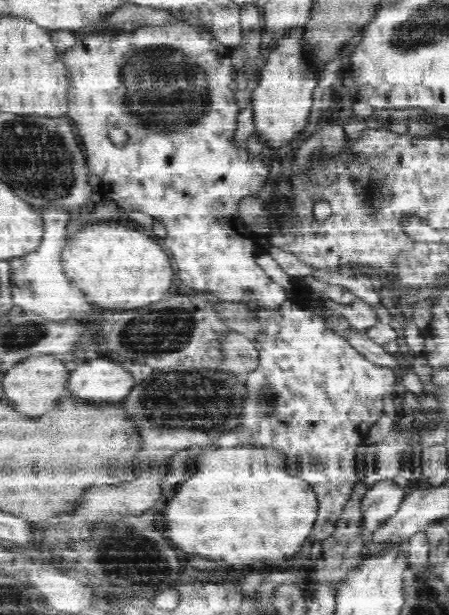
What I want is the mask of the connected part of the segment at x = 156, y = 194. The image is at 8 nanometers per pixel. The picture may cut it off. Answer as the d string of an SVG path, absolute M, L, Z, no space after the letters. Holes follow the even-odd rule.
M180 23L177 25L162 26L141 25L141 27L133 31L110 30L84 34L81 38L77 38L75 44L65 50L62 55L67 70L68 94L70 94L68 96L68 116L72 116L76 120L76 126L80 130L82 145L88 158L88 168L92 168L92 174L102 176L102 186L104 186L102 192L104 192L104 198L110 198L110 200L118 202L118 206L122 206L122 208L140 208L140 211L163 221L167 234L161 243L164 246L168 246L166 248L167 252L172 252L172 256L176 260L176 266L178 266L178 272L180 272L178 276L182 283L193 290L219 292L220 302L243 302L256 307L279 307L286 302L294 302L312 308L317 303L318 314L326 322L326 327L336 332L336 335L344 337L346 340L350 339L350 332L356 330L352 329L352 324L344 318L344 314L334 312L328 306L323 306L320 298L324 295L321 291L324 288L320 288L320 284L310 284L310 288L308 288L308 284L306 286L302 284L302 280L308 280L308 278L290 277L290 280L292 280L292 288L286 292L284 286L281 286L278 282L274 282L256 263L256 256L268 253L272 245L268 243L267 237L256 235L250 228L246 227L246 224L242 221L238 213L238 206L240 206L240 200L242 198L263 197L267 195L269 187L272 184L268 179L272 170L272 164L268 166L264 162L264 156L262 154L259 156L250 154L250 150L246 149L246 144L238 141L238 118L241 108L238 105L238 101L236 101L236 95L234 95L233 84L235 83L237 70L233 67L233 62L231 61L231 50L216 41L206 28L188 23ZM115 127L124 129L128 134L127 142L120 144L120 146L114 144L108 137L108 132Z

